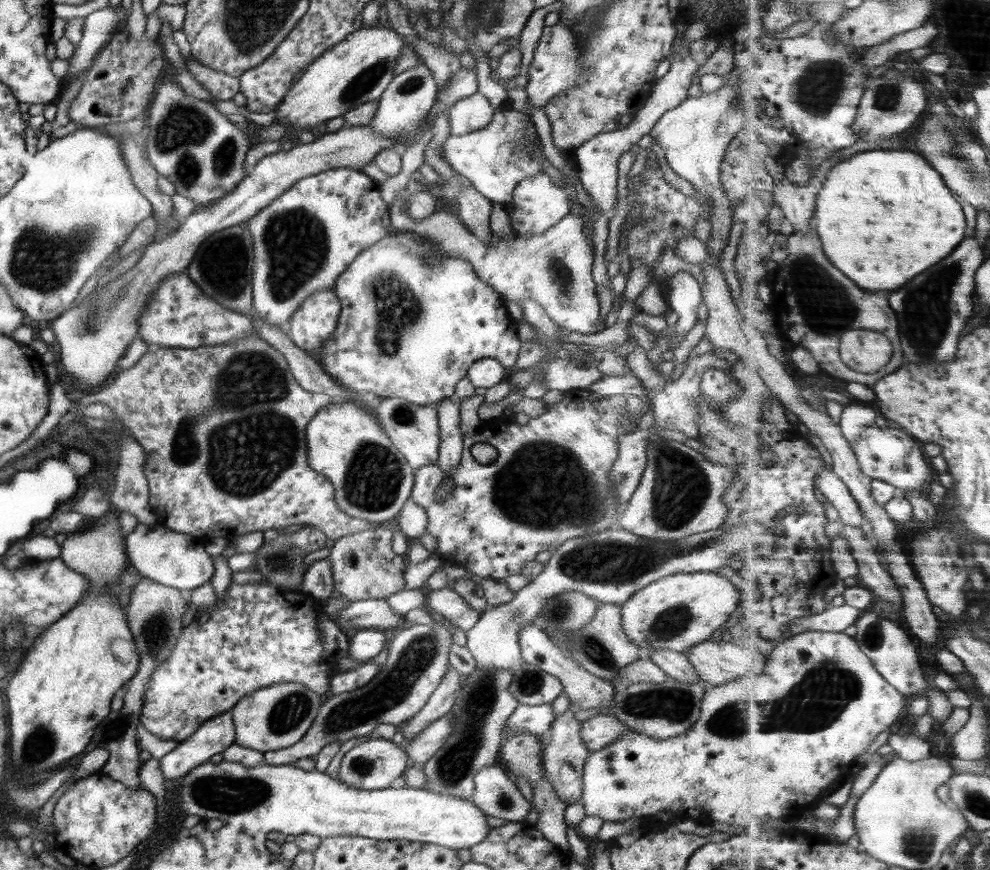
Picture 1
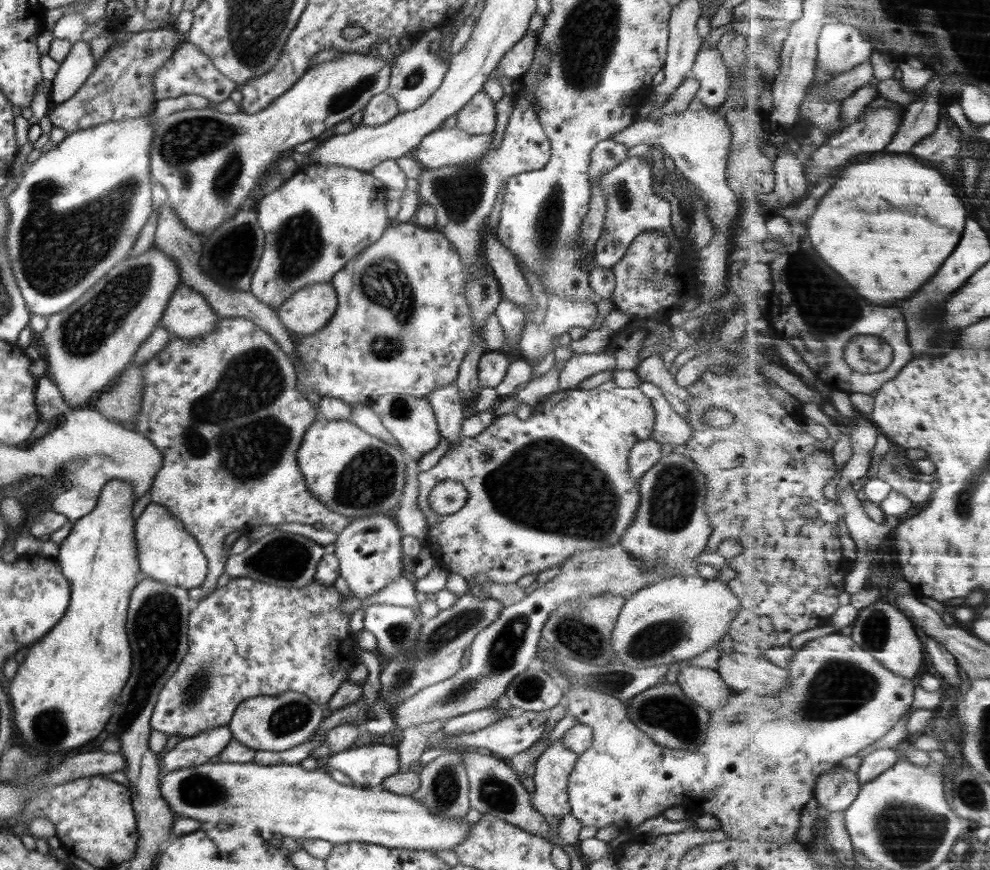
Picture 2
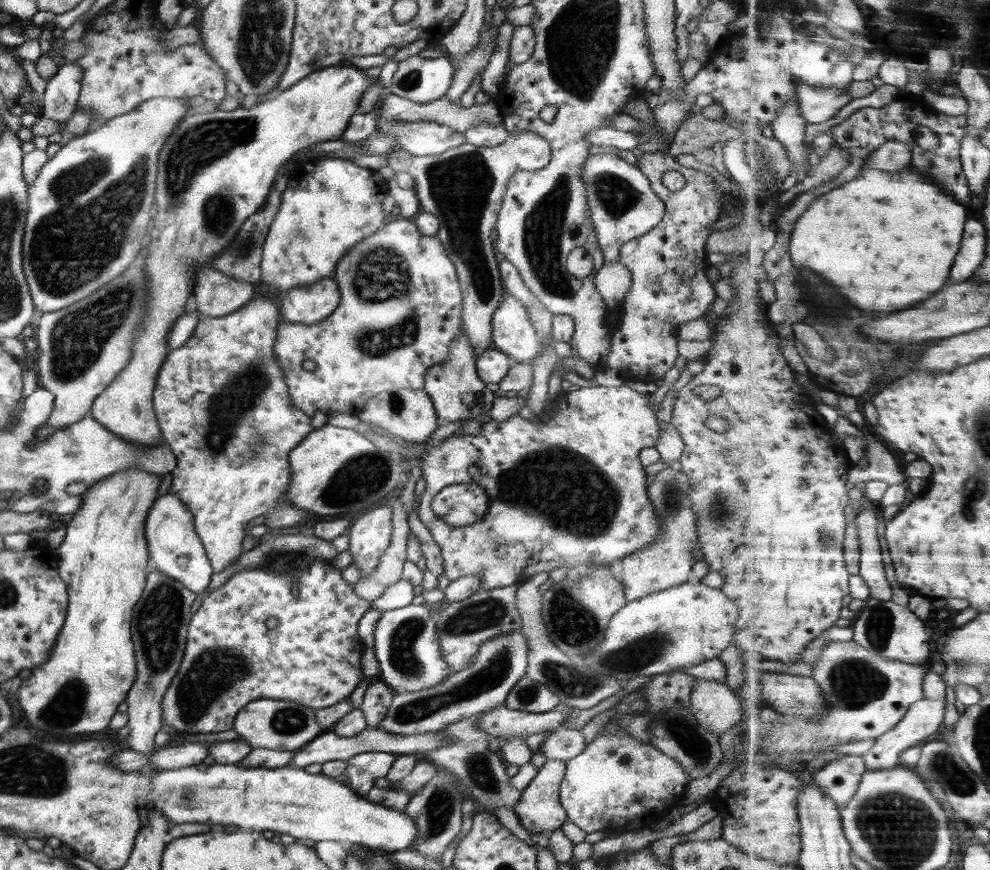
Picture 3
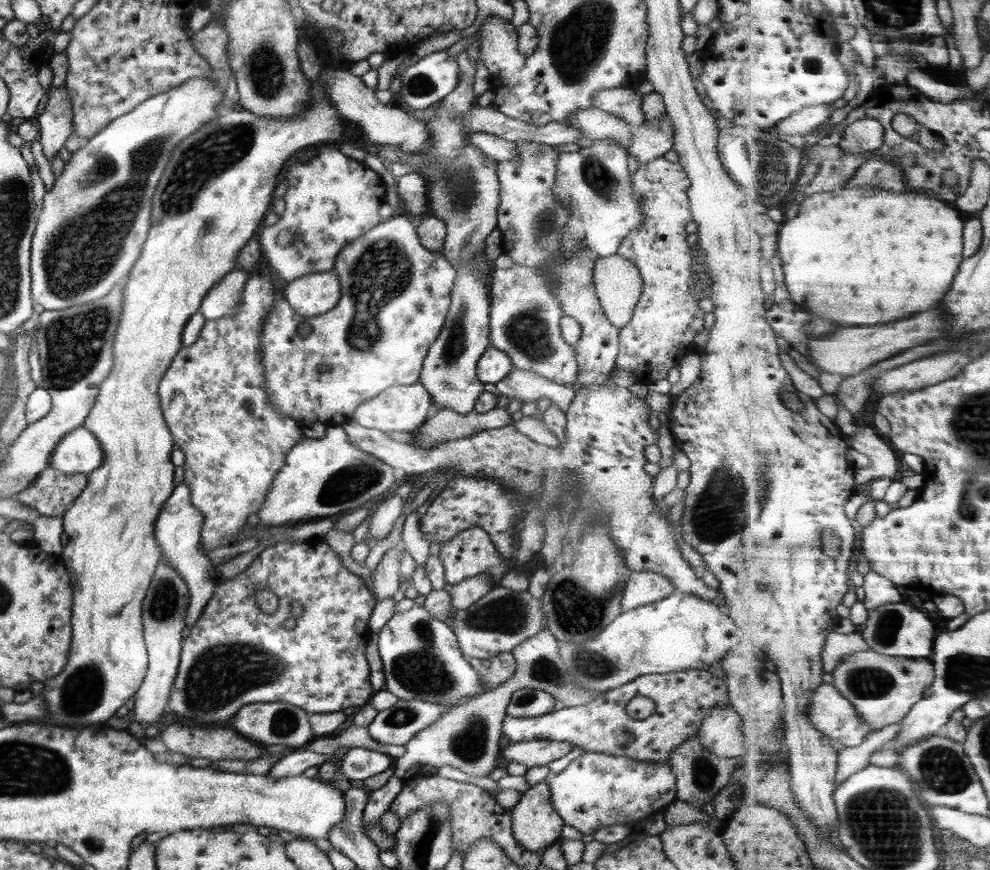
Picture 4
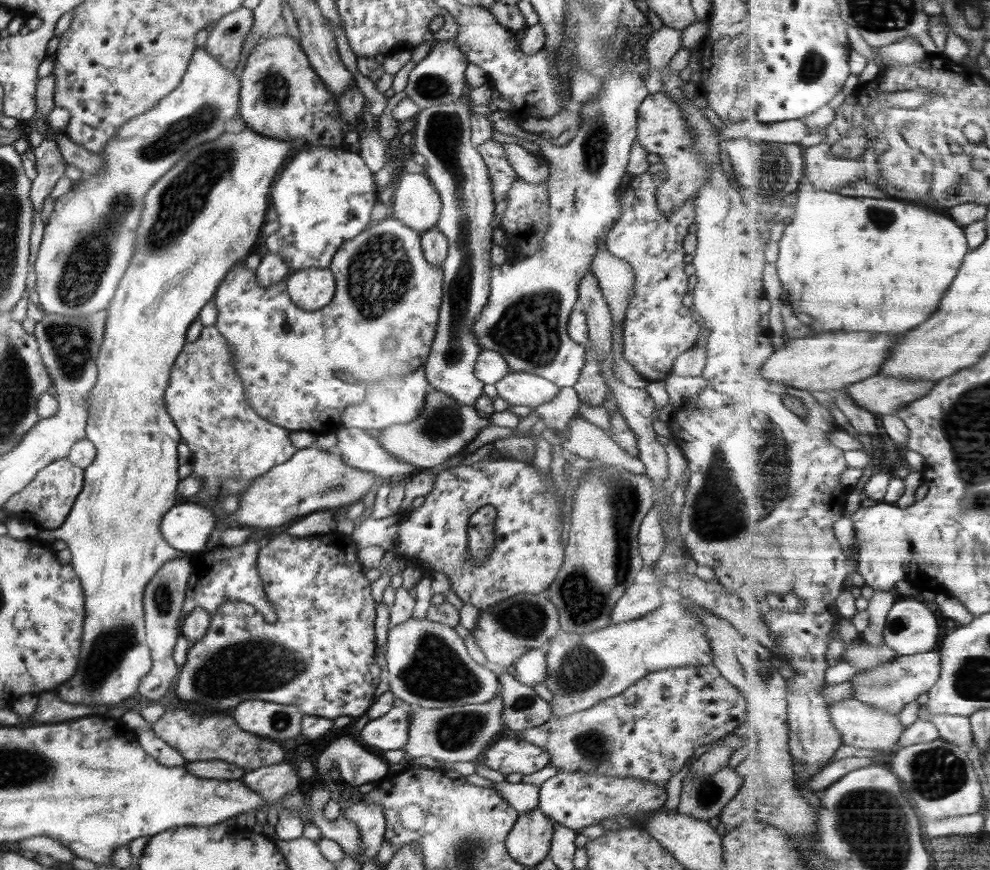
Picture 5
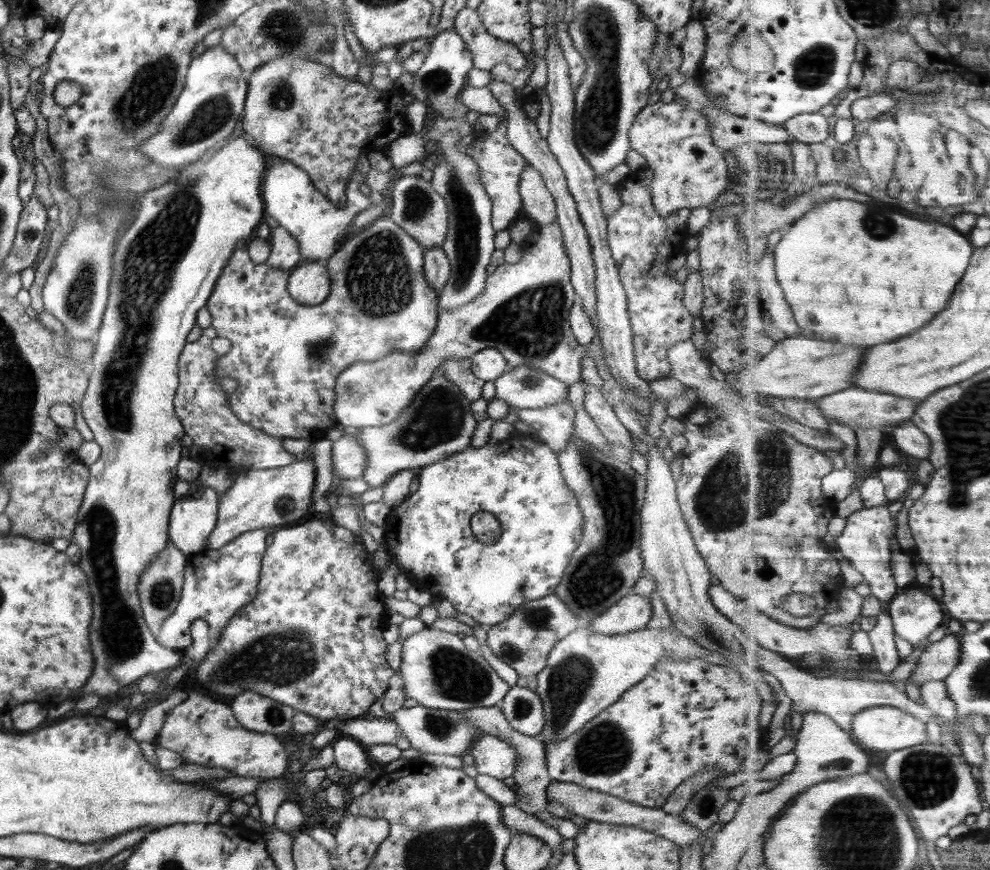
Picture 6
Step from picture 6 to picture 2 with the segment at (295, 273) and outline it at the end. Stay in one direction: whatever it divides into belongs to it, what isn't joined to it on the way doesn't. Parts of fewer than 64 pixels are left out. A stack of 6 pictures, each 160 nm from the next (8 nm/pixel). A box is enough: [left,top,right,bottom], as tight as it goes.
[277,283,337,337]

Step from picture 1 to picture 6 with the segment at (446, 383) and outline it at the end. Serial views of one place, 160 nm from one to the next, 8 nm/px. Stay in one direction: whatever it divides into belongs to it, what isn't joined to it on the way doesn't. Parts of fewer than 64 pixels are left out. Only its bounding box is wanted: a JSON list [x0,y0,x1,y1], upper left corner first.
[206,217,439,443]

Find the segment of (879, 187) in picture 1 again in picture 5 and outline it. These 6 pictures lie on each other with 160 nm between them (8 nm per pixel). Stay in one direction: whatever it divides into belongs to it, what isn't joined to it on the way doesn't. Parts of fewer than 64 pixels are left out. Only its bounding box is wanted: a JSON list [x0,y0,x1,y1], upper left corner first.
[771,176,972,335]

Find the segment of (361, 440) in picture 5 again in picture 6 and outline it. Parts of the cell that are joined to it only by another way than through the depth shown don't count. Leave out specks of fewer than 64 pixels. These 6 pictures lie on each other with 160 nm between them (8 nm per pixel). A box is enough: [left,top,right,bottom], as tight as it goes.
[332,434,366,478]

